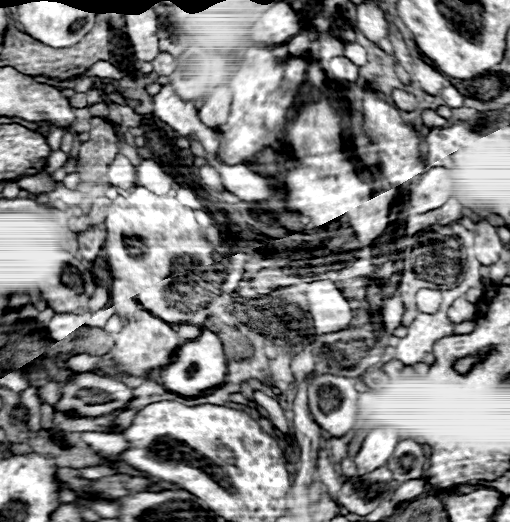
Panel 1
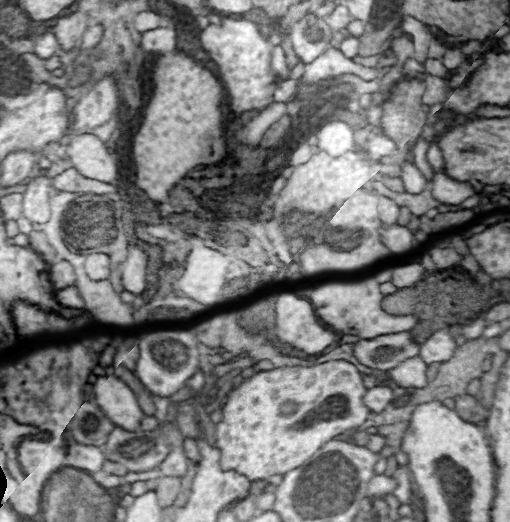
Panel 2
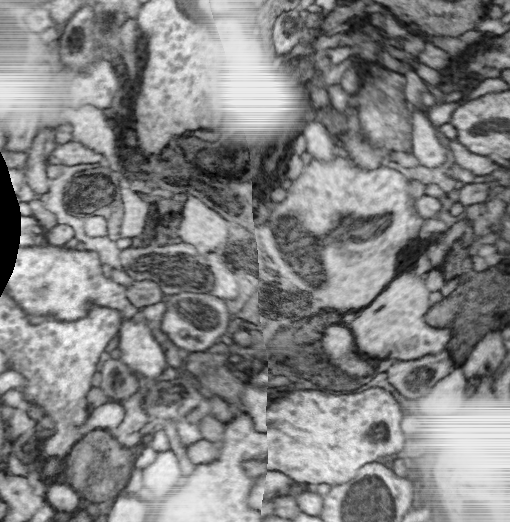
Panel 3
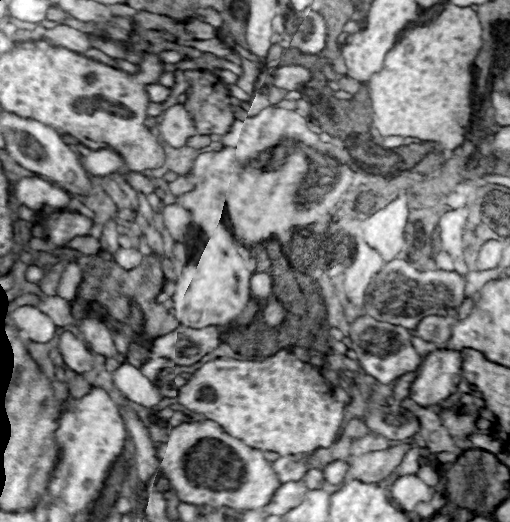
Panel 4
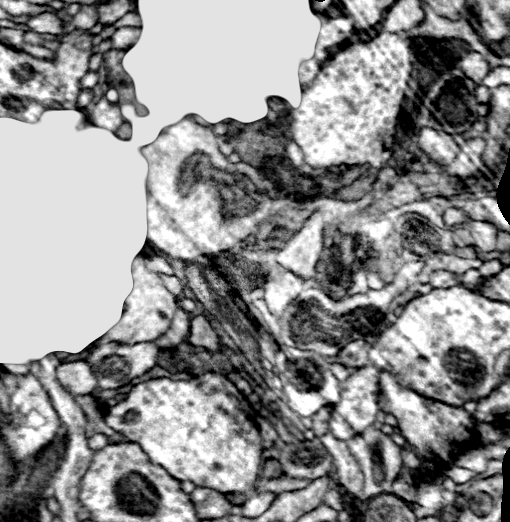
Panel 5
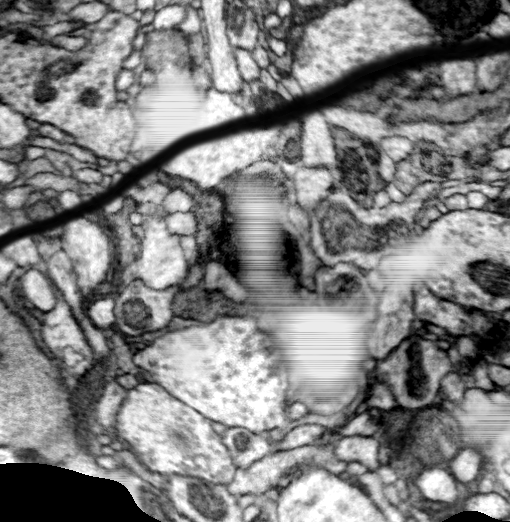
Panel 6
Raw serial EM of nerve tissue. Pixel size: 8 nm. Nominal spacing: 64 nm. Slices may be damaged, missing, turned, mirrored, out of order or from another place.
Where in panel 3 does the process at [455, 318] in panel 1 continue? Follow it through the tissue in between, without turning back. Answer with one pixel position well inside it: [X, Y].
[60, 234]

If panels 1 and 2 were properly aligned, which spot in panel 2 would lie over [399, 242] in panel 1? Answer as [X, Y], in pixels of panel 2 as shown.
[127, 207]

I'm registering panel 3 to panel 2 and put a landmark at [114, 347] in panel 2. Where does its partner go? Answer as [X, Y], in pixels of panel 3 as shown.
[122, 333]

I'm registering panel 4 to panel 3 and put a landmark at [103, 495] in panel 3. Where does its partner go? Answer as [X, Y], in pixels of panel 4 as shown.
[468, 511]

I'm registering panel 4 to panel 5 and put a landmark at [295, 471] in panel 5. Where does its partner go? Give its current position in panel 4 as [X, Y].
[375, 433]

